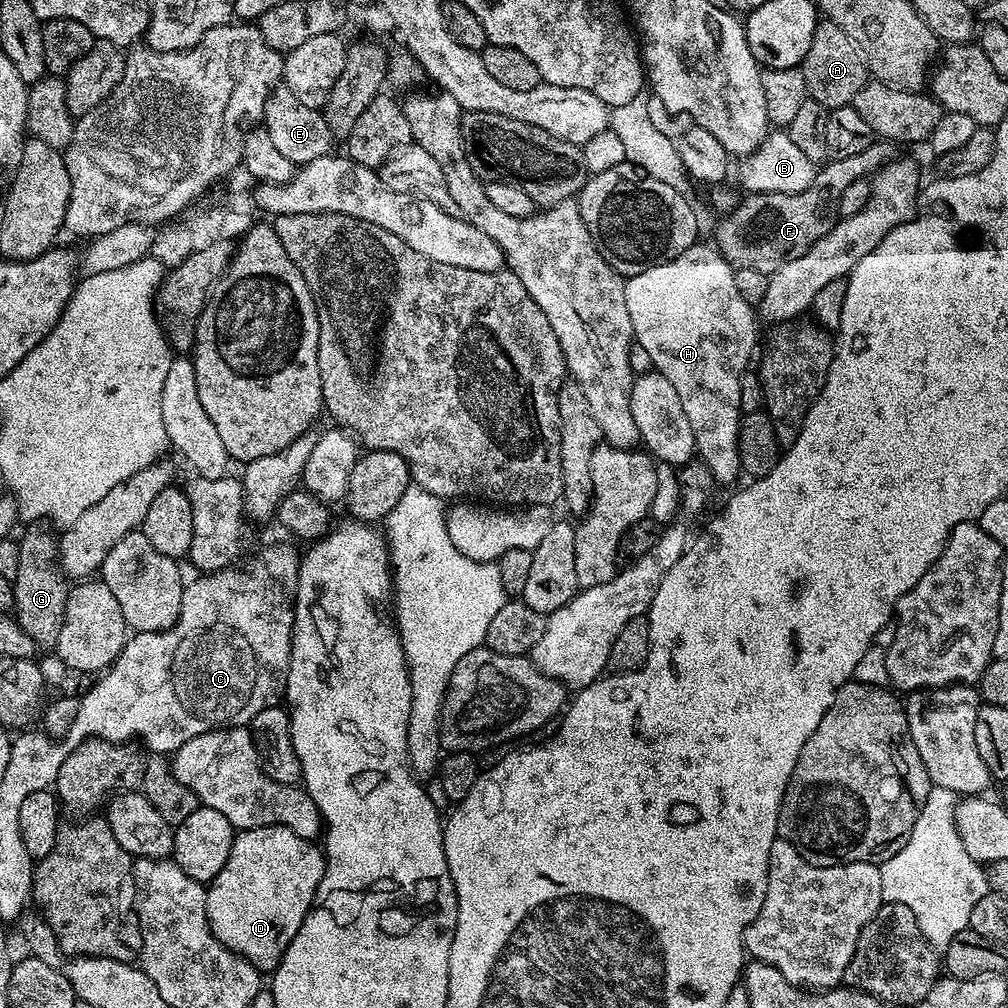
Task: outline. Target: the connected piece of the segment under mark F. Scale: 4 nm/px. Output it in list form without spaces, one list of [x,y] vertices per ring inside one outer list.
[[[873,139],[862,154],[850,158],[832,158],[817,171],[816,180],[801,193],[753,192],[745,195],[716,228],[714,247],[733,269],[749,268],[771,274],[786,262],[802,258],[818,238],[834,227],[838,219],[837,208],[842,194],[852,182],[871,177],[890,161],[897,159],[895,143]]]

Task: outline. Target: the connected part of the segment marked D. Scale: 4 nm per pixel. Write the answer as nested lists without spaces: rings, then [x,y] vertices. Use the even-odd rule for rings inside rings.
[[[271,824],[237,831],[226,866],[218,870],[206,888],[210,930],[218,942],[250,961],[261,973],[272,973],[303,926],[323,873],[323,851],[313,841],[298,838],[286,826]]]

